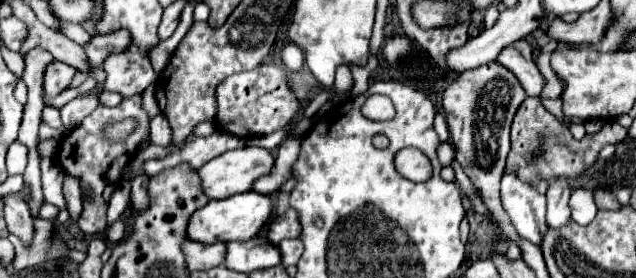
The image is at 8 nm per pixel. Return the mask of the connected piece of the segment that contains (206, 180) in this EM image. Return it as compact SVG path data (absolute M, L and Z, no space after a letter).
M246 146L246 148L224 152L222 156L204 164L198 172L202 176L202 188L204 188L206 196L210 196L210 198L230 198L230 196L236 196L236 194L242 194L242 192L250 192L252 184L260 176L268 176L272 168L274 168L274 156L272 156L270 150L256 148L256 146Z

